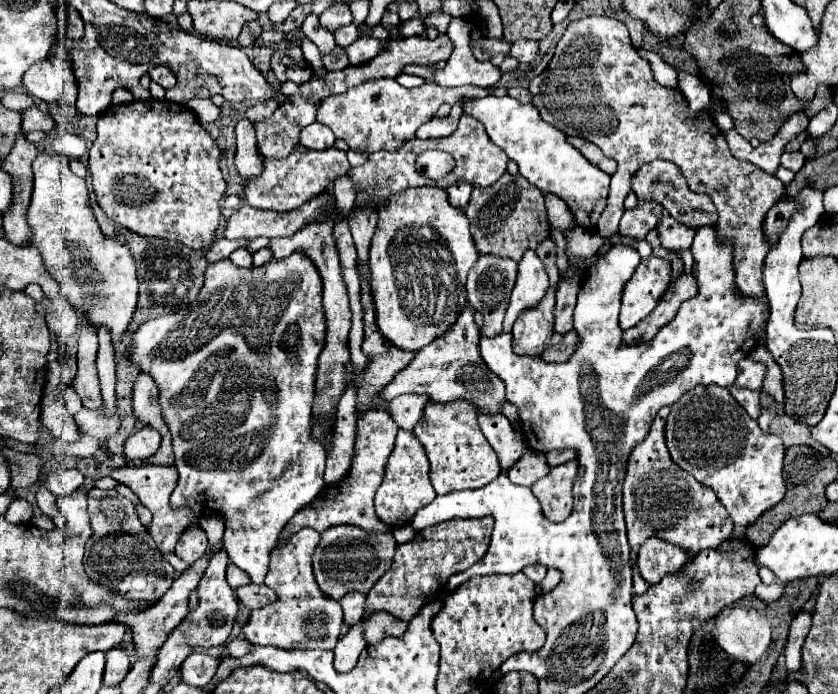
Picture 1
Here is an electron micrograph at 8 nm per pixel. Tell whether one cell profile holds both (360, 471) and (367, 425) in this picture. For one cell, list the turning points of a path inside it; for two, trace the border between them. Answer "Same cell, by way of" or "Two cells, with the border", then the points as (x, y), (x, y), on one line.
Same cell, by way of (361, 452)

